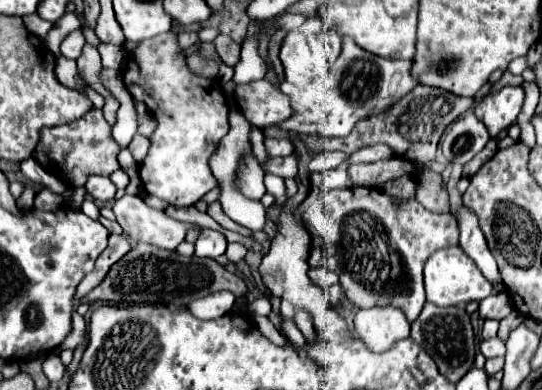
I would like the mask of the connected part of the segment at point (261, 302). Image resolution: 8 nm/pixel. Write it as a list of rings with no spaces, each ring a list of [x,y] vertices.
[[[265,297],[255,299],[255,301],[249,303],[249,311],[251,311],[253,315],[269,315],[271,303],[269,303],[269,299],[265,299]]]

